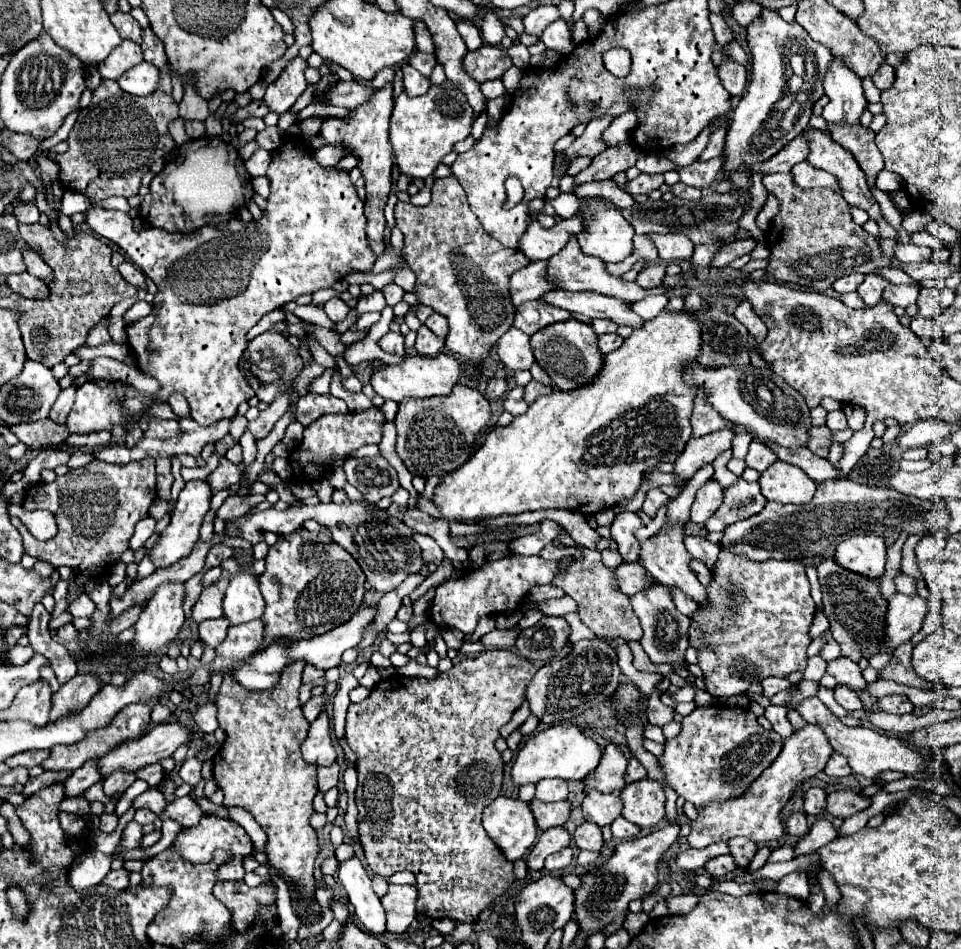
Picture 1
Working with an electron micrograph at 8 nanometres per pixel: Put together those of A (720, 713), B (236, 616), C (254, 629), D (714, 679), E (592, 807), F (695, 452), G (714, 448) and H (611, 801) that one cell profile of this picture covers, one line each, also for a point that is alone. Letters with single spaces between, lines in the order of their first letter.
A
B
C
D
E H
F G

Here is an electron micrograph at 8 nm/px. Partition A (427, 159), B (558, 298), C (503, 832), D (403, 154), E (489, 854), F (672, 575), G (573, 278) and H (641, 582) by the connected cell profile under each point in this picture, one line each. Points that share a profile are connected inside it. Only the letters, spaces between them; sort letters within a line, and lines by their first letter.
A D
B
C
E
F
G
H

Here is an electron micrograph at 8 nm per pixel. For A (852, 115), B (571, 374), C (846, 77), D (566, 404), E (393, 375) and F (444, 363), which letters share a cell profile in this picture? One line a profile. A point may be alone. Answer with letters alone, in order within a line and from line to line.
A C
B
D
E F

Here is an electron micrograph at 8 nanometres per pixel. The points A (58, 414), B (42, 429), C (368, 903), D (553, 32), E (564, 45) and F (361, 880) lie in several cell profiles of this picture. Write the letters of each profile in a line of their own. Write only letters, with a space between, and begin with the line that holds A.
A
B
C F
D E

